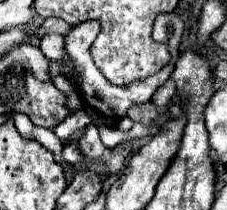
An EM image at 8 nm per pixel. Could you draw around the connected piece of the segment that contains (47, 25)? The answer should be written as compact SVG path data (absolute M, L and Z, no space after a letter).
M49 18L49 20L45 20L45 22L37 28L37 38L43 38L45 34L51 34L51 32L65 34L69 28L71 28L71 26L65 24L63 20L59 20L59 18Z

